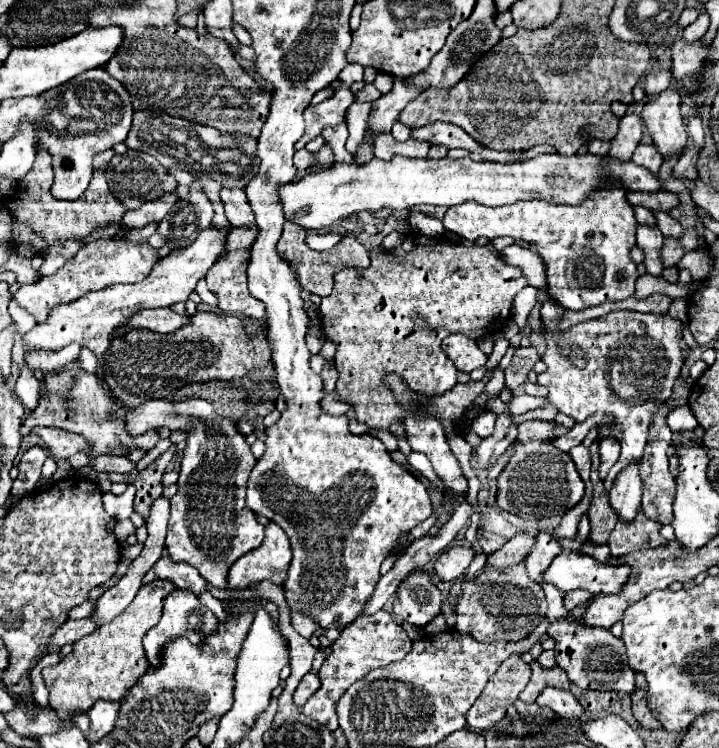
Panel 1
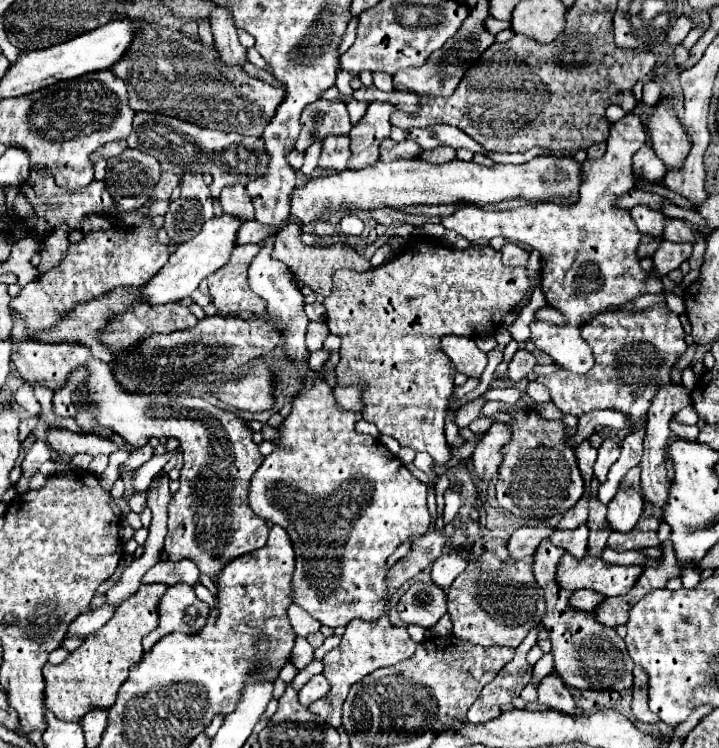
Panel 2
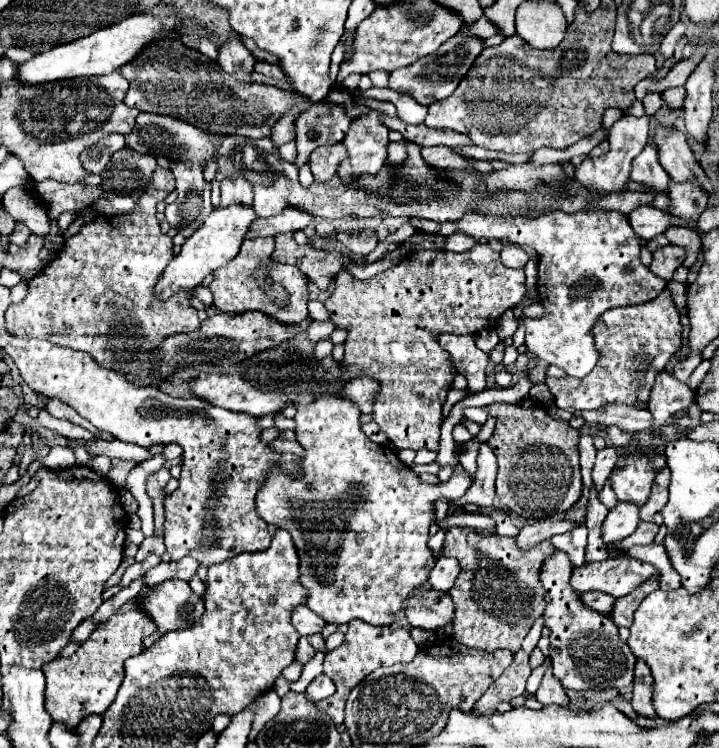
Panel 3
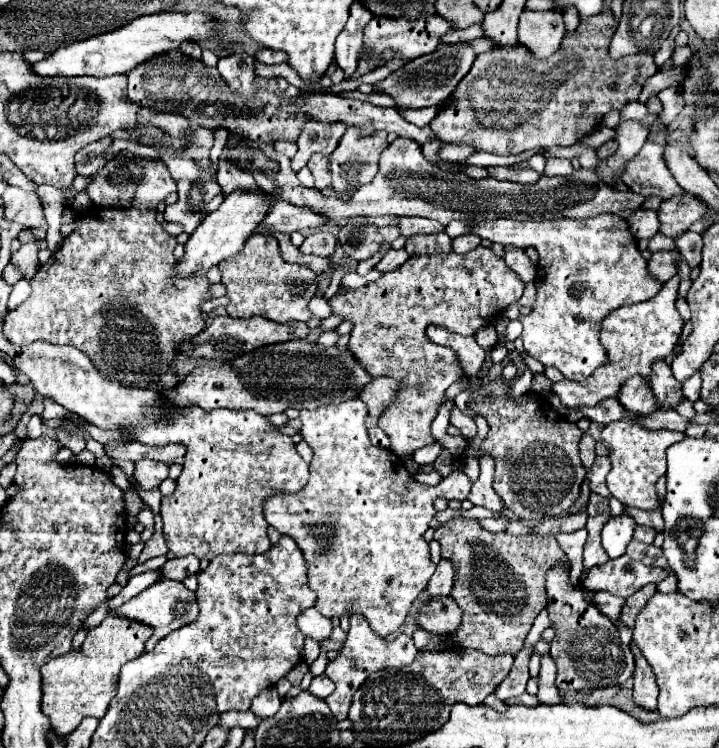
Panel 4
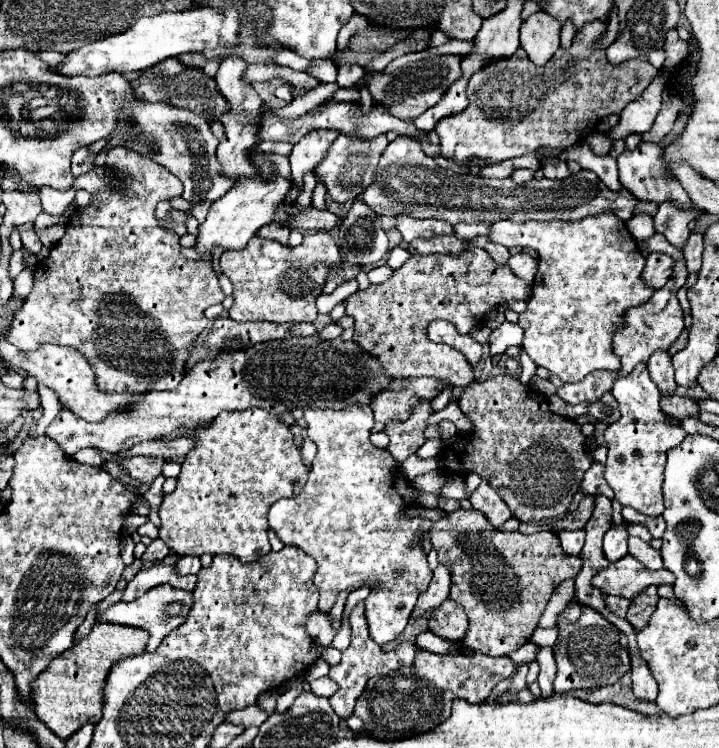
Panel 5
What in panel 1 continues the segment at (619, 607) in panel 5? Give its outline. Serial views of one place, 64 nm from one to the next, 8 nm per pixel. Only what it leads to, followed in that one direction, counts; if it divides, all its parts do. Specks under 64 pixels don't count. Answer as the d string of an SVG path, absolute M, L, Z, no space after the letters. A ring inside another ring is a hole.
M576 590L576 592L566 592L564 594L564 608L566 610L572 610L574 606L582 604L584 600L590 600L594 594L588 592L588 590Z

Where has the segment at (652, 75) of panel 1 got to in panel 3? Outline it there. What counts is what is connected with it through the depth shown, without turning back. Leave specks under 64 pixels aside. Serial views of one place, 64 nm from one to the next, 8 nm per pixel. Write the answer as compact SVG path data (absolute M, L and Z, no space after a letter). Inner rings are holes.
M650 92L642 101L645 109L645 116L636 118L636 116L622 116L610 130L608 130L608 142L610 142L610 150L600 156L600 158L590 158L584 160L578 168L576 168L576 176L580 176L580 184L584 188L588 188L590 192L622 192L626 190L626 182L628 182L628 174L632 168L632 158L642 152L642 148L648 144L649 118L661 108L662 99L660 94Z

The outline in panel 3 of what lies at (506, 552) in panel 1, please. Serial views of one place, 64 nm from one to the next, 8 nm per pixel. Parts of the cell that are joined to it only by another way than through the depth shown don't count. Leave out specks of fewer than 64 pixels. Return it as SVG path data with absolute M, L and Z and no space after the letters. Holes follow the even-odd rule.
M540 520L540 522L532 522L532 524L526 524L524 528L520 528L520 534L514 540L516 540L516 546L520 546L520 548L532 548L532 544L540 544L554 534L564 534L564 532L572 530L574 526L576 524L570 524L566 520L560 520L560 522Z

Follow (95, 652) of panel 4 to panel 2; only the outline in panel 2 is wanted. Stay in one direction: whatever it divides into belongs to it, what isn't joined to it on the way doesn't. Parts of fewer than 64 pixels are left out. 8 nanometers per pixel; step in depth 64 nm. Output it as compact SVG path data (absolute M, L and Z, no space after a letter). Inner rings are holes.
M142 584L138 592L114 612L104 628L86 636L84 642L72 654L68 654L60 666L44 666L42 672L46 680L46 706L54 712L56 718L78 722L92 708L108 708L116 702L116 692L128 678L128 668L132 668L132 664L144 656L140 640L158 626L156 602L160 602L160 596L164 596L164 588L168 586Z

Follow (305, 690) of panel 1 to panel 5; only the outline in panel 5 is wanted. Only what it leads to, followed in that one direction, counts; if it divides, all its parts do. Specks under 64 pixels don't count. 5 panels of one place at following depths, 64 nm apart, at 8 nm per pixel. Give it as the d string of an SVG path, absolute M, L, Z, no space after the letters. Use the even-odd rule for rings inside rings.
M328 676L318 678L318 680L312 680L310 686L312 686L312 694L316 694L316 696L326 696L326 698L332 696L332 694L338 690L338 684L336 684L334 680L330 680Z

